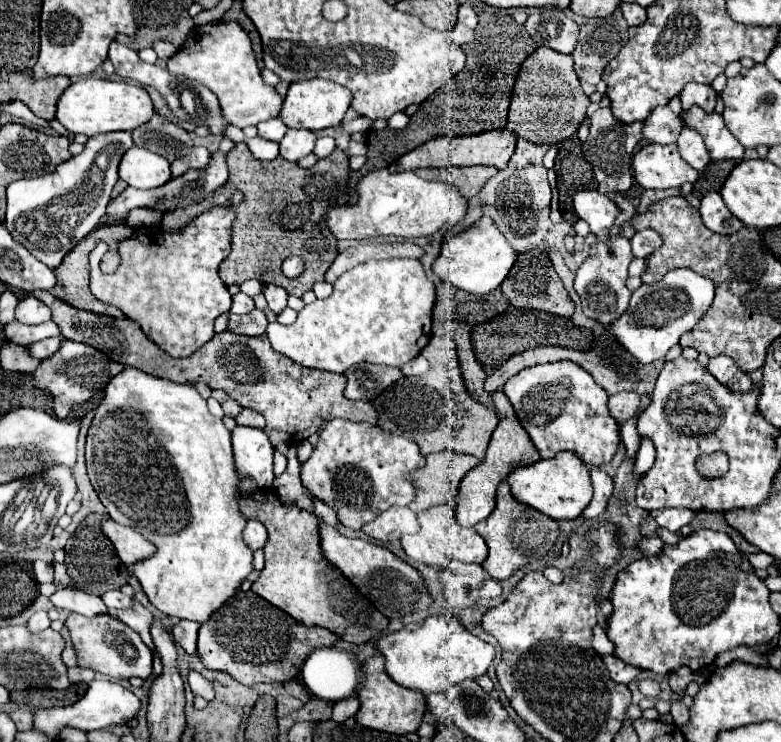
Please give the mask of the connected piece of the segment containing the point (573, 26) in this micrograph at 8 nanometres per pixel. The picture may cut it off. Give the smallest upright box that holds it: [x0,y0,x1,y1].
[526,9,578,55]

